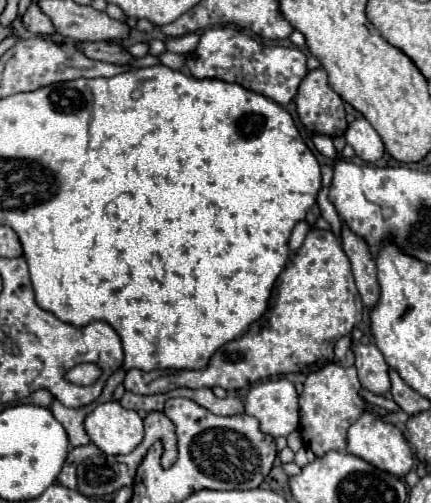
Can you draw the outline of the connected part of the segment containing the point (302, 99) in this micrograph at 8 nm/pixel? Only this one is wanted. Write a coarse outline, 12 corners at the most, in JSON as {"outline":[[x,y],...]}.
{"outline":[[323,68],[303,78],[301,124],[335,138],[347,130],[343,100]]}

